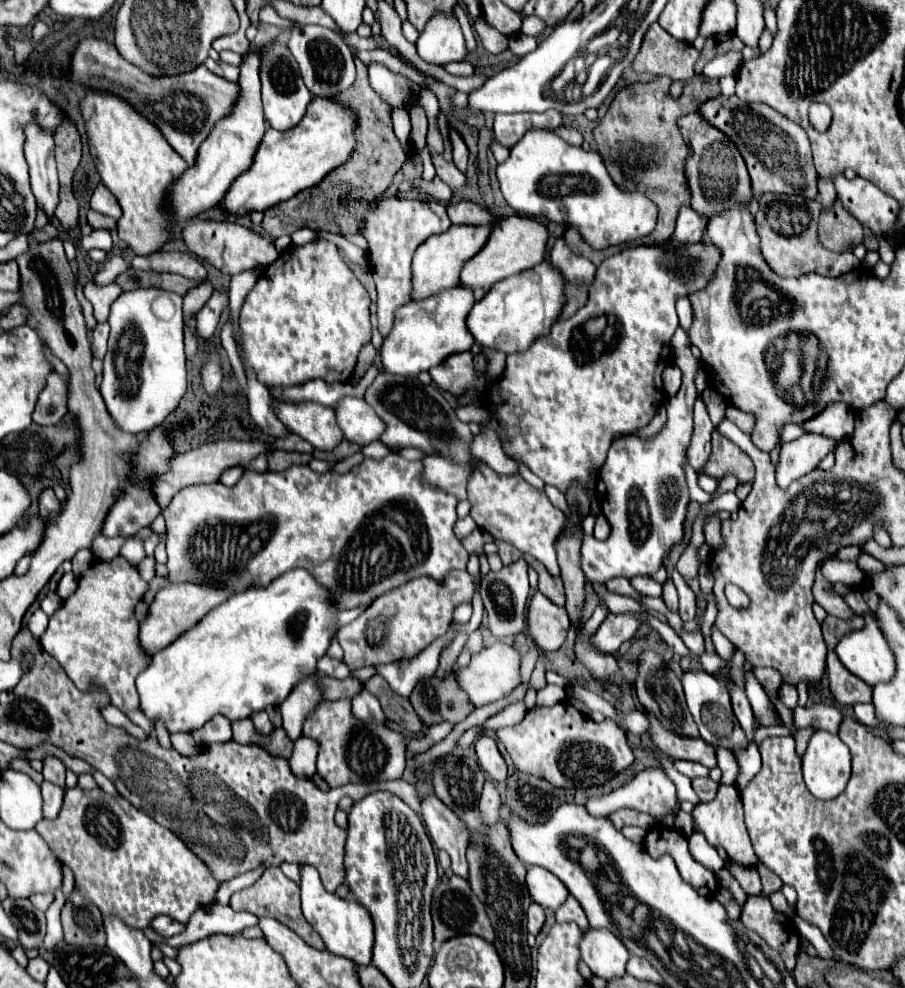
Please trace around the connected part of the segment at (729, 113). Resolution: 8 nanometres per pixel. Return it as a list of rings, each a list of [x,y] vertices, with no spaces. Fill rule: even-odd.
[[[716,97],[708,99],[698,107],[698,113],[716,129],[720,129],[724,135],[732,139],[732,143],[738,147],[740,155],[746,161],[750,179],[752,179],[752,191],[756,195],[760,193],[794,193],[814,199],[818,195],[816,187],[816,169],[812,163],[812,151],[806,131],[790,121],[788,117],[782,117],[774,109],[770,109],[764,103],[746,103],[732,97]]]

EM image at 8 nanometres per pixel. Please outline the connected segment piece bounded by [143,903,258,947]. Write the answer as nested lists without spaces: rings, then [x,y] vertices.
[[[212,903],[208,907],[200,907],[198,911],[192,913],[186,933],[163,938],[149,926],[144,928],[143,932],[153,945],[157,946],[163,943],[172,947],[180,947],[180,945],[196,943],[198,939],[204,939],[212,933],[242,933],[244,929],[256,927],[256,925],[258,925],[256,915],[236,913],[228,905]]]

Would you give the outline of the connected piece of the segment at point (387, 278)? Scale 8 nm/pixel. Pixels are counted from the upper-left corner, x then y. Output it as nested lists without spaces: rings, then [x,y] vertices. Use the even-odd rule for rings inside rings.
[[[382,199],[378,207],[368,213],[364,221],[364,237],[370,243],[368,259],[372,267],[372,275],[378,289],[378,331],[386,337],[392,329],[394,311],[410,301],[410,279],[408,279],[408,265],[416,247],[426,241],[430,235],[444,233],[450,227],[450,219],[446,213],[444,203],[438,201],[408,201],[408,199]]]

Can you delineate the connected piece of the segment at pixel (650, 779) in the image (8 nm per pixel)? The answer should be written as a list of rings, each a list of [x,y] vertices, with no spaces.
[[[648,767],[648,769],[640,771],[628,785],[612,791],[610,795],[588,799],[586,809],[588,809],[588,813],[594,813],[594,815],[608,815],[608,813],[614,813],[618,809],[630,807],[630,809],[638,809],[642,813],[648,813],[648,815],[660,819],[662,815],[670,813],[672,805],[676,805],[676,803],[678,803],[678,799],[676,799],[674,783],[668,779],[668,775],[664,773],[664,769],[662,767]]]

